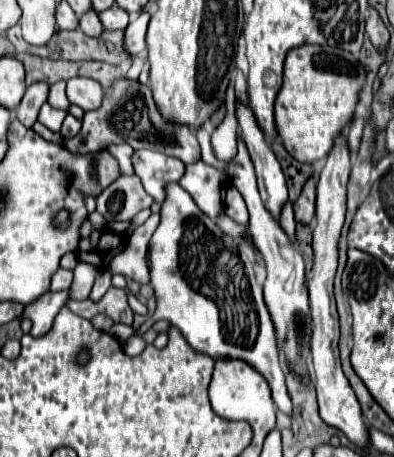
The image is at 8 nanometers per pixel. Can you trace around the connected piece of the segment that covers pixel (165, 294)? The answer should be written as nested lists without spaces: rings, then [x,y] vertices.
[[[166,184],[164,192],[166,198],[162,202],[160,226],[156,228],[148,250],[148,268],[152,276],[152,288],[156,294],[156,310],[136,333],[142,336],[156,321],[168,320],[172,326],[176,326],[182,332],[182,336],[194,348],[194,352],[212,358],[246,360],[250,366],[258,368],[262,376],[266,376],[278,410],[284,412],[286,416],[292,416],[292,400],[284,382],[282,366],[278,362],[274,324],[270,320],[270,314],[266,312],[262,290],[256,284],[252,260],[246,254],[240,254],[240,248],[236,246],[234,238],[224,234],[214,220],[198,212],[198,206],[190,200],[190,196],[186,196],[186,192],[182,192],[178,184]]]

